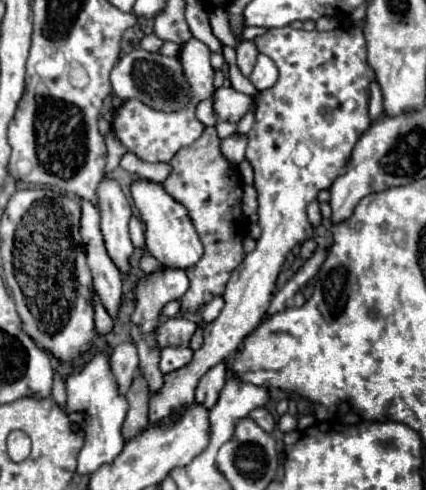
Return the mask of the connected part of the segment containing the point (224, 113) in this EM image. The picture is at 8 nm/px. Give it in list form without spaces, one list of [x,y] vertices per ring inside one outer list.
[[[218,87],[212,93],[214,99],[214,113],[220,121],[238,123],[244,113],[248,111],[248,105],[252,103],[252,95],[240,93],[234,87]]]

